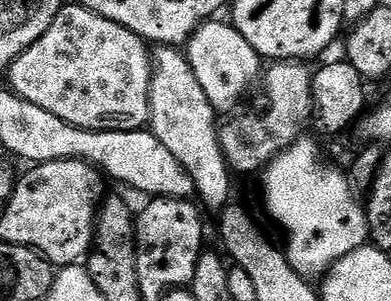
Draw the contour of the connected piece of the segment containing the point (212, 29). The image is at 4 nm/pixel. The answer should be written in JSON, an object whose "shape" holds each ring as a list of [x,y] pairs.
{"shape":[[[217,22],[203,23],[194,31],[187,44],[187,54],[195,77],[199,77],[199,85],[203,85],[203,93],[207,93],[207,101],[211,101],[217,112],[225,113],[248,93],[256,79],[258,82],[262,78],[263,60],[236,27]]]}

